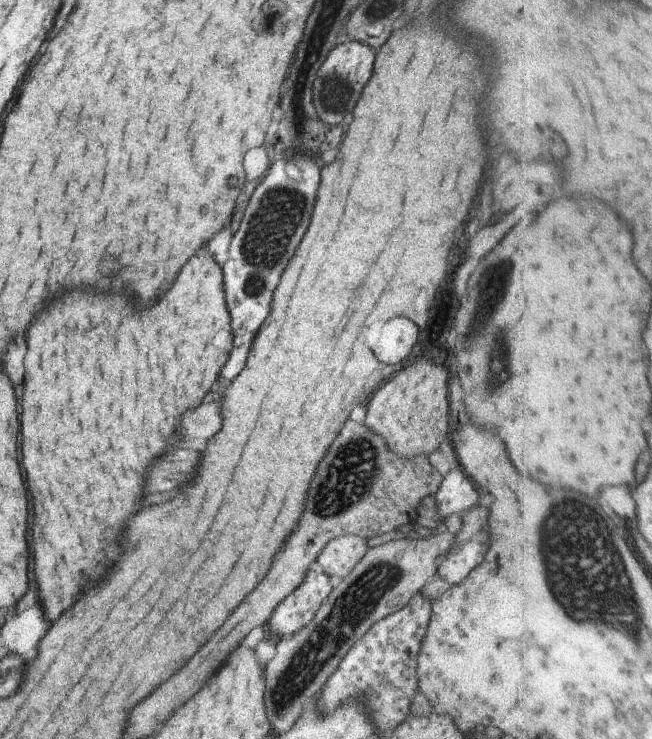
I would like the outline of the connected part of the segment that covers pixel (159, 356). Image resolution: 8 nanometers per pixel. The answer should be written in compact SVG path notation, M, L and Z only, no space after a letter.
M207 248L197 250L189 258L189 262L181 268L175 284L171 290L151 308L135 314L131 306L119 298L119 296L95 296L91 290L75 290L71 294L65 294L63 298L57 298L53 304L49 304L29 326L27 330L27 352L25 352L25 376L23 376L23 392L21 392L21 466L25 470L25 482L29 496L33 498L33 526L31 526L31 538L33 538L33 572L39 588L39 600L43 606L43 612L51 622L59 618L61 612L65 612L77 596L85 590L85 586L95 584L95 580L103 578L105 570L115 562L115 558L121 556L121 540L123 538L123 524L129 520L133 512L141 508L141 488L145 480L147 466L157 460L161 454L169 450L177 442L179 432L179 418L185 410L197 408L201 404L201 398L213 384L213 380L219 374L219 368L225 364L225 358L231 350L230 316L224 299L221 272L217 274L217 266L213 262L213 256L207 252Z

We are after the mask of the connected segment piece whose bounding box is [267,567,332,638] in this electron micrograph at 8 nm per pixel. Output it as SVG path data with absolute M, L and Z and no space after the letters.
M313 567L306 570L299 586L273 609L267 621L268 630L287 638L302 629L331 592L329 577Z

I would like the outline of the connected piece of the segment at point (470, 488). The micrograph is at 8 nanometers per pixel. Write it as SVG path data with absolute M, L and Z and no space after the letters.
M456 467L442 478L434 500L438 518L447 518L449 514L459 515L477 505L477 491L468 477Z

